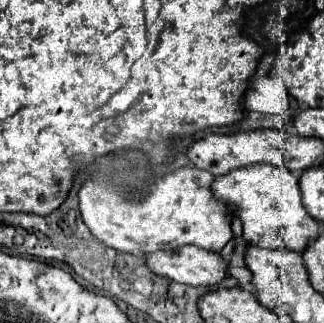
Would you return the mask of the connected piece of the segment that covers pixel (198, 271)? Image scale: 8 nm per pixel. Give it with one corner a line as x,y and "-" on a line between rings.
183,245
177,251
155,251
145,255
147,267
161,277
185,285
215,285
227,275
227,263
219,253

